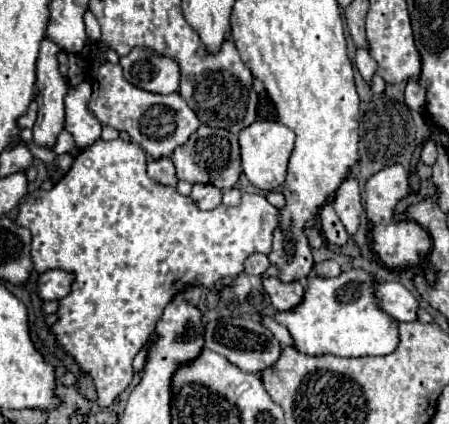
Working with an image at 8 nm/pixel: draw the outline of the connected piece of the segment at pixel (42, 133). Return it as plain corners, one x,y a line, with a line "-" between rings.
44,40
38,56
36,70
36,102
38,118
34,122
34,144
42,148
52,148
58,134
64,130
64,96
66,78
58,72
56,52
60,48
52,40

